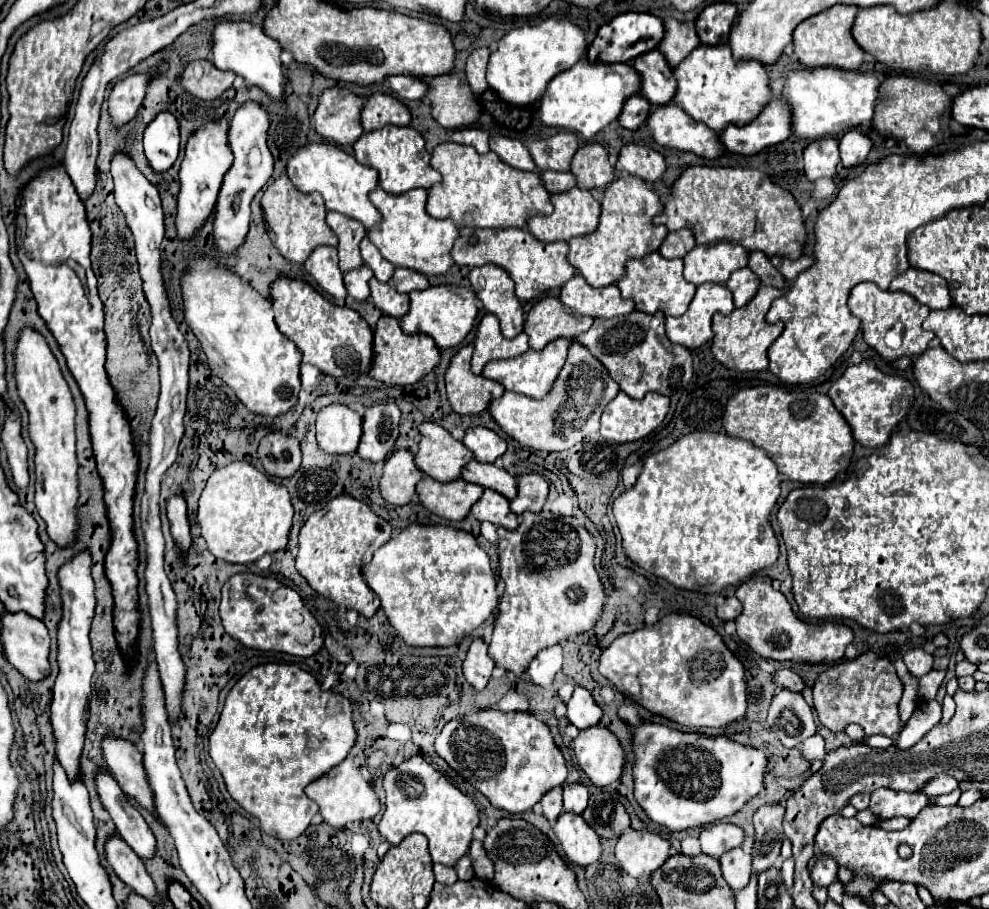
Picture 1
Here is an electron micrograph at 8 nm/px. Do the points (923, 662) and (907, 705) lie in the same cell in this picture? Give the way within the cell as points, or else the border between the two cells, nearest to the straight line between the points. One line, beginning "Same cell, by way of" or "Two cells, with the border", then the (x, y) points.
Two cells, with the border (902, 658), (903, 662), (905, 663), (905, 666), (907, 667), (907, 670), (909, 670), (909, 672), (913, 676), (916, 676), (918, 679)

